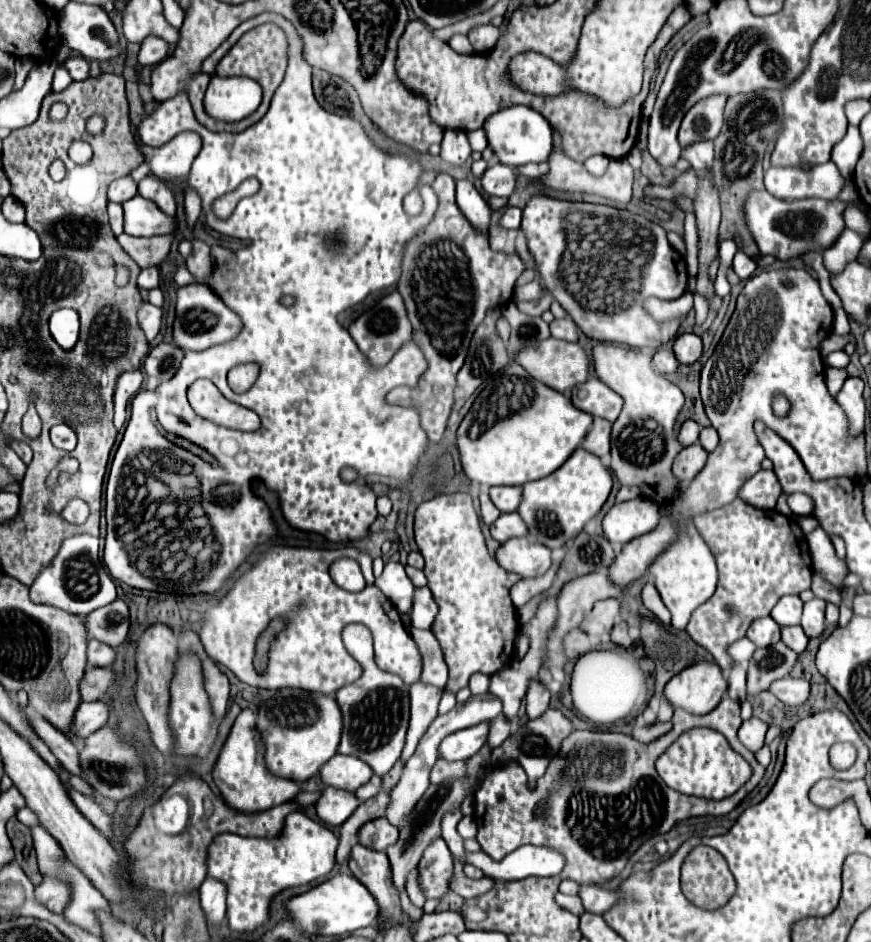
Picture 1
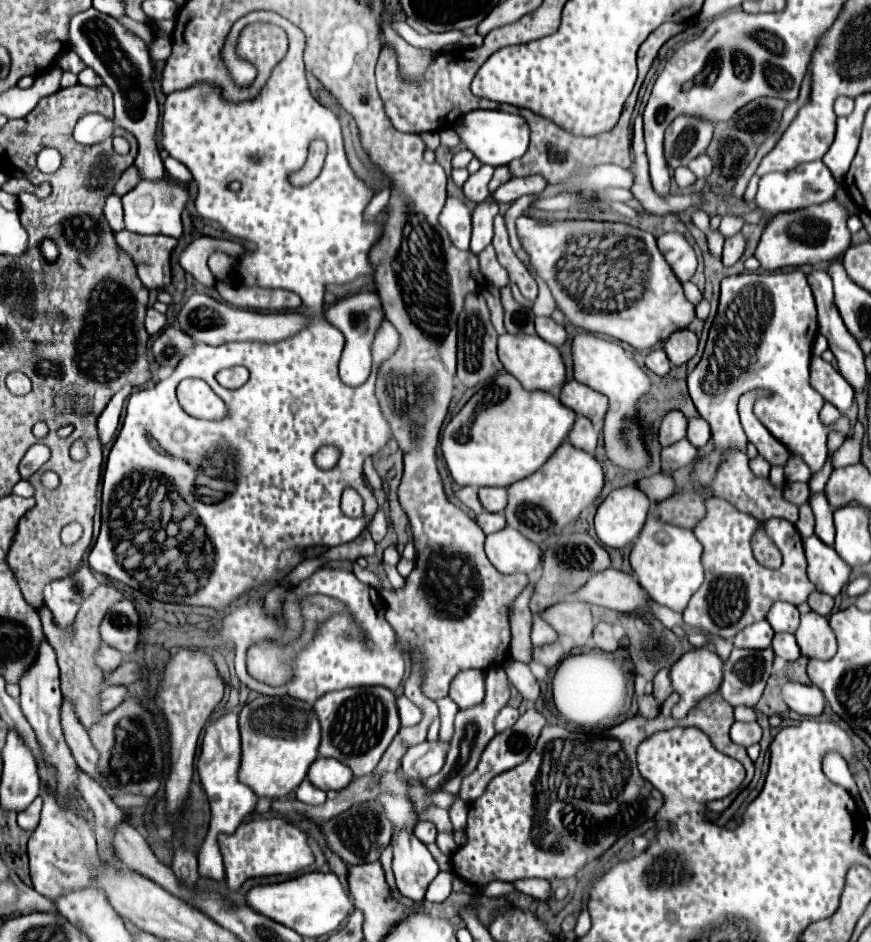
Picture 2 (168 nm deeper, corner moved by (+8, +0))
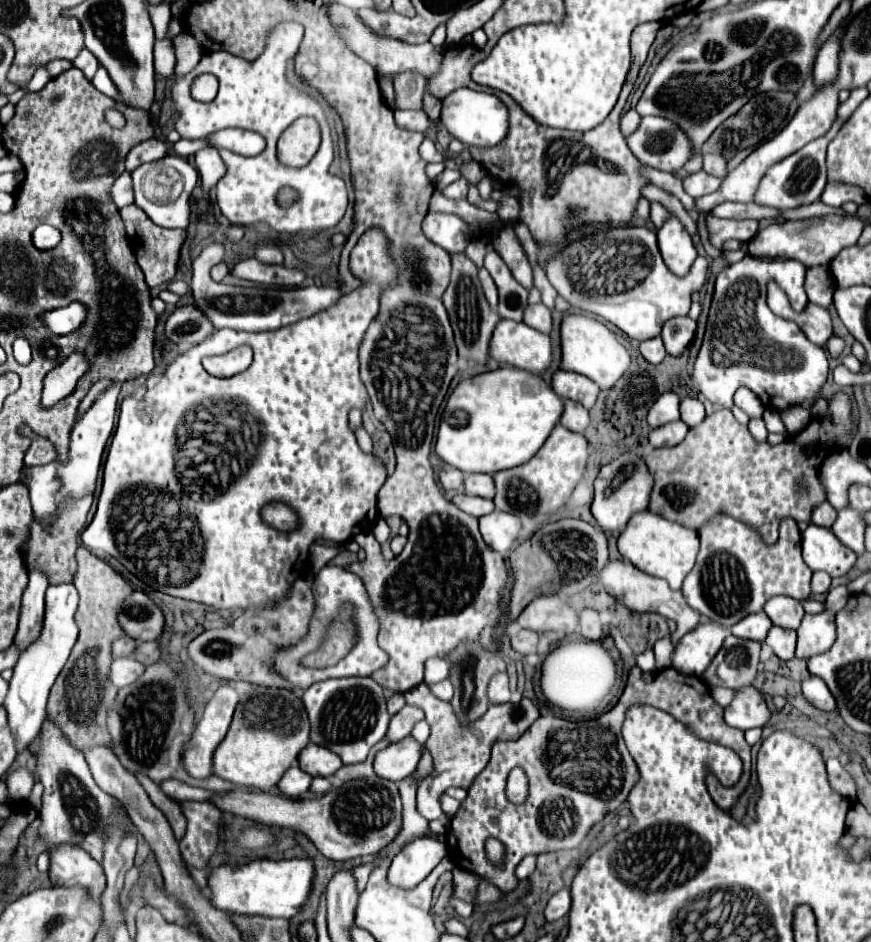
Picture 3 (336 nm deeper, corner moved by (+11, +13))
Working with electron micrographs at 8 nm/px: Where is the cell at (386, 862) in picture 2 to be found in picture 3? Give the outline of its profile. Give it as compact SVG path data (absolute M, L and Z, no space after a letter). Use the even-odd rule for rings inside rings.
M425 749L425 753L423 753L423 759L421 759L421 763L419 763L419 767L417 767L417 771L413 773L413 775L417 775L419 779L417 781L423 781L425 777L429 777L433 773L433 757L431 757L431 753Z

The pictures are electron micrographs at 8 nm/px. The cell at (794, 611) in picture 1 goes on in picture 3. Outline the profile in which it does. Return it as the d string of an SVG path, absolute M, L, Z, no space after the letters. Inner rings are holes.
M775 595L765 603L767 617L773 621L773 625L787 627L787 629L797 629L801 619L803 619L803 607L797 599L785 597L785 595Z

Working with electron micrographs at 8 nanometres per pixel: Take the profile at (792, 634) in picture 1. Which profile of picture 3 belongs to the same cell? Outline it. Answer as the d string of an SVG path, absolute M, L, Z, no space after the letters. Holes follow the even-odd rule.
M771 627L765 643L773 649L773 653L787 661L787 659L793 659L795 657L795 641L797 641L797 635L793 629L783 629L783 627Z

